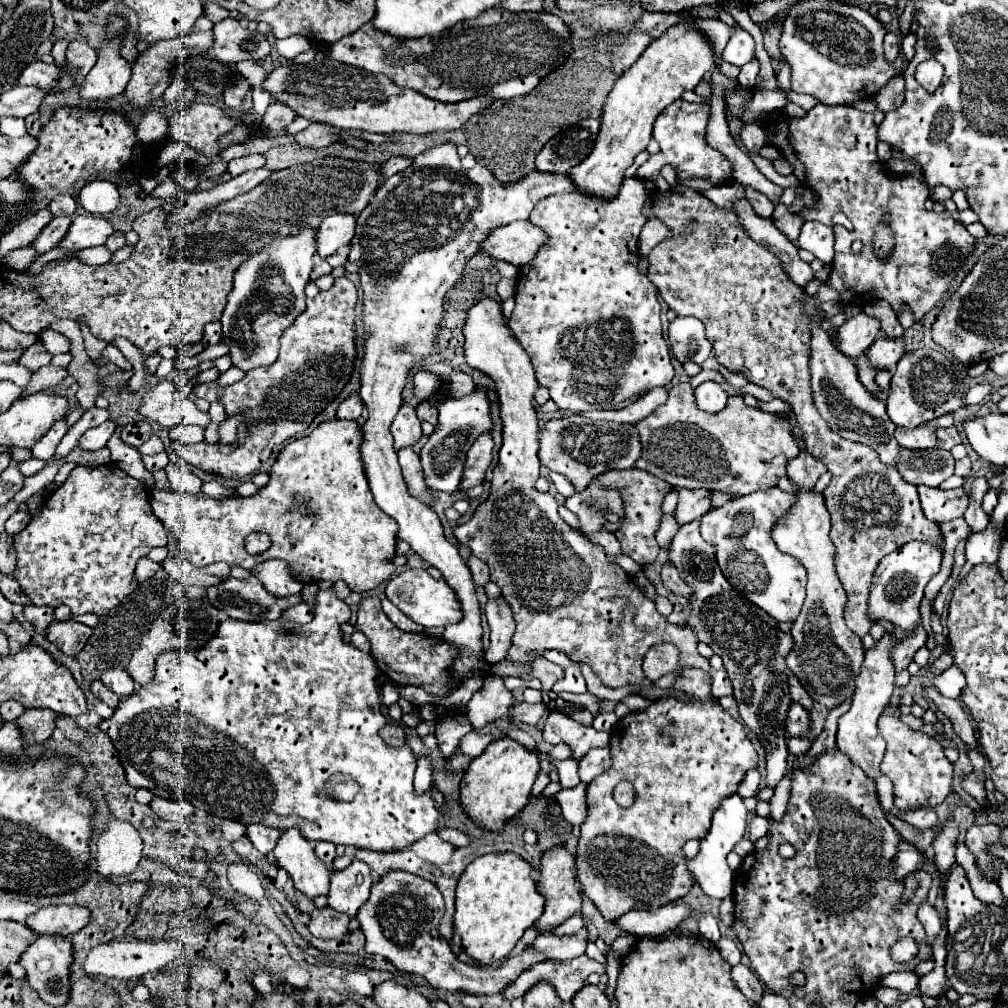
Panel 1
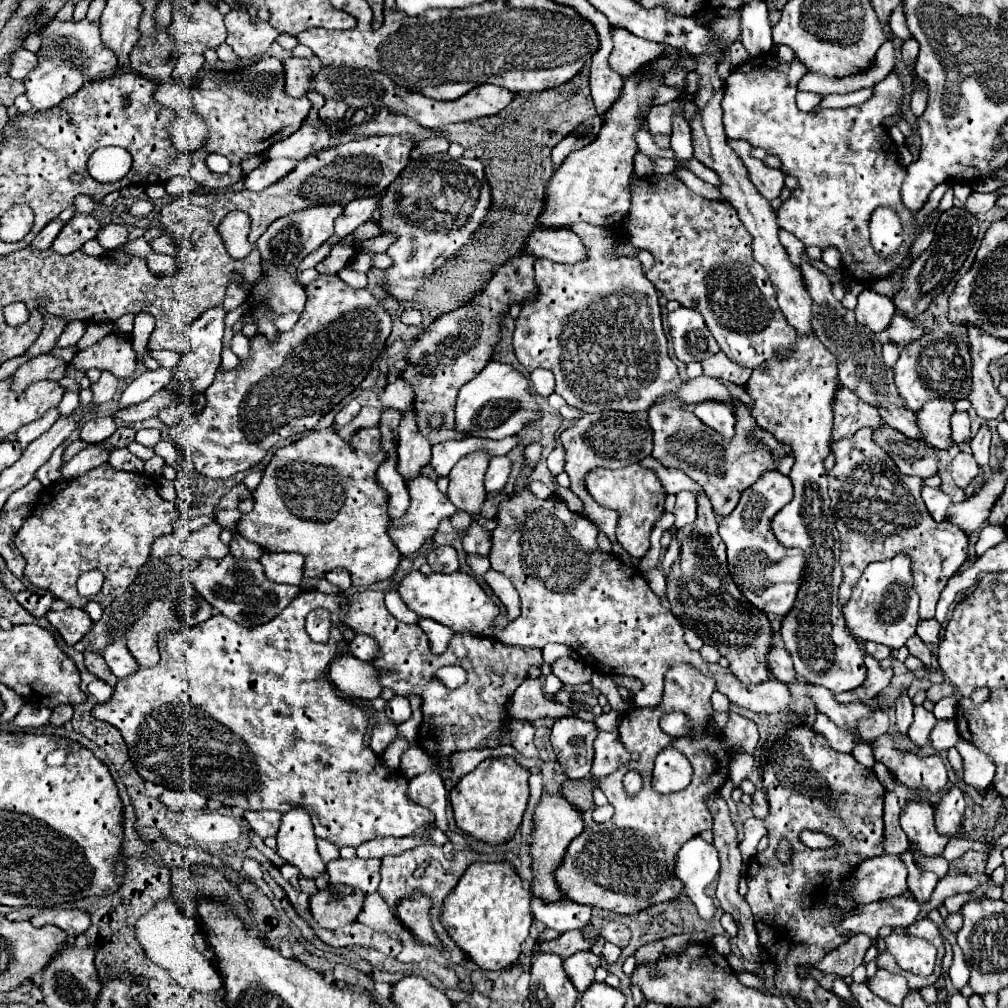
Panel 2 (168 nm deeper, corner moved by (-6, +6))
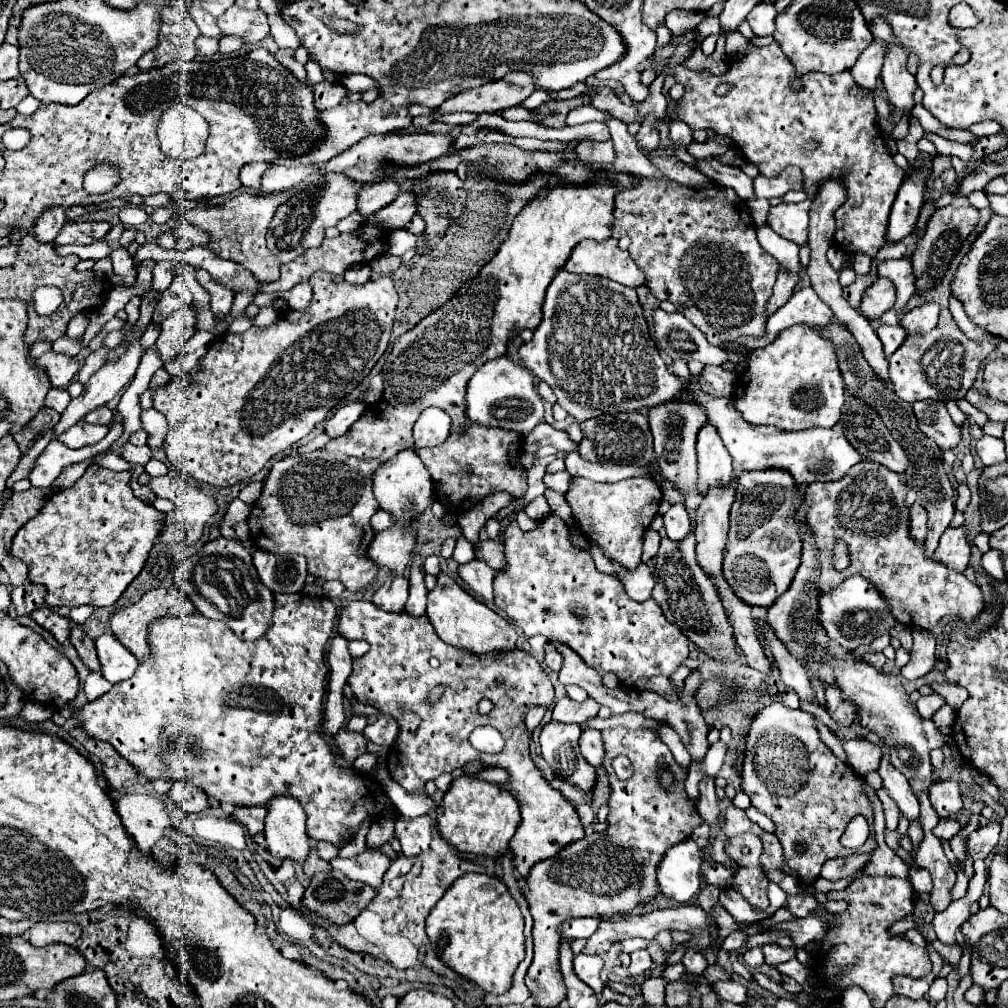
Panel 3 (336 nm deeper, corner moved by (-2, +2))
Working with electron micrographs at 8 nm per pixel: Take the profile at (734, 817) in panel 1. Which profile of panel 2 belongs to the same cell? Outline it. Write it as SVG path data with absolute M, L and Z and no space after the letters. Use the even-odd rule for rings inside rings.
M702 838L688 840L676 854L674 876L682 882L684 892L696 904L698 914L704 920L714 918L714 904L704 894L704 888L716 878L720 872L720 860L714 844L704 842Z

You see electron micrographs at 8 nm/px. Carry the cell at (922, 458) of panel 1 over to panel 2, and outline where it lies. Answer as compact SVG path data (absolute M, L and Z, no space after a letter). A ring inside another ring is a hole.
M886 424L872 430L872 440L894 460L900 472L920 478L938 474L940 452L936 448L928 448L926 444L920 444L916 440L908 440L902 432L896 432Z

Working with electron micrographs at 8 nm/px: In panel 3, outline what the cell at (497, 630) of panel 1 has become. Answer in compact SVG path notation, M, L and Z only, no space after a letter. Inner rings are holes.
M472 560L468 564L462 564L460 570L458 570L458 574L484 600L494 600L494 588L492 588L494 570L486 562Z

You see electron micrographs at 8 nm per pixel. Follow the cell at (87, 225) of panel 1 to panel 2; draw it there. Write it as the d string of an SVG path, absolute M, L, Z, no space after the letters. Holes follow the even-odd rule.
M106 224L100 228L96 240L108 250L116 250L120 246L124 246L128 242L128 228L126 226L120 226L120 224Z

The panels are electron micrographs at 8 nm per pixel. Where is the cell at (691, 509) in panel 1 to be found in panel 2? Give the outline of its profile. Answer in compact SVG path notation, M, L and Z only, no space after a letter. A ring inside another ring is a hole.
M680 492L676 494L676 508L674 508L674 516L676 516L676 528L684 528L686 524L690 524L692 520L696 520L696 494L694 492Z

